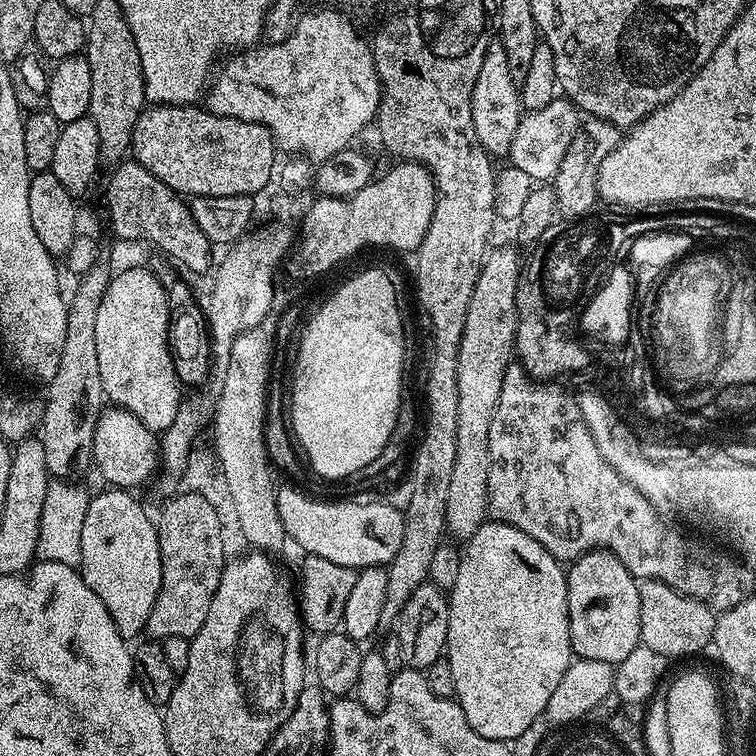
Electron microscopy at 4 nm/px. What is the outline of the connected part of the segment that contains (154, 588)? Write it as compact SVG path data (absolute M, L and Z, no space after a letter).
M108 486L97 496L93 495L88 502L86 516L82 525L81 562L78 567L80 576L102 598L102 606L106 606L106 614L114 618L114 626L118 634L125 638L133 638L148 627L150 610L154 610L154 602L158 598L158 590L162 586L162 554L158 550L158 534L153 517L144 513L144 508L135 500L131 491L115 486Z

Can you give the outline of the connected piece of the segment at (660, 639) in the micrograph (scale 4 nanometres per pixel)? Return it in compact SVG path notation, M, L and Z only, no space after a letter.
M657 580L639 583L639 620L641 645L674 660L708 648L712 643L717 615L704 603L674 590Z

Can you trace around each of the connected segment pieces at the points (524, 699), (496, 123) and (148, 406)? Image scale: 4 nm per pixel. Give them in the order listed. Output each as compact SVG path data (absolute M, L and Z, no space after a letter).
M483 523L463 545L458 578L448 596L446 659L450 674L454 674L454 699L462 706L466 722L482 738L509 742L530 722L545 715L550 694L554 694L574 659L568 621L568 578L561 561L514 526Z
M499 42L489 44L486 58L482 58L482 70L478 70L474 94L470 98L470 114L474 114L474 134L488 155L493 158L507 157L522 117L522 105L517 77L513 76L506 50L502 50Z
M124 268L120 273L113 275L109 279L106 286L106 294L102 294L102 306L98 306L98 318L94 322L94 343L98 346L98 374L102 378L102 390L105 397L115 407L125 408L130 414L134 414L134 418L138 418L138 422L142 422L142 426L146 426L153 434L164 432L170 426L170 422L174 422L174 414L178 414L180 402L182 399L182 385L180 380L175 376L174 362L171 361L171 352L167 344L167 326L168 326L168 306L167 291L160 284L160 277L156 272L147 272L144 268Z

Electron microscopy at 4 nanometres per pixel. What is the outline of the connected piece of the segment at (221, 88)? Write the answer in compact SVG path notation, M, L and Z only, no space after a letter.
M323 12L304 20L299 32L283 47L272 48L265 43L229 55L219 65L207 89L206 107L216 116L258 122L276 131L280 142L288 148L296 149L298 154L313 162L323 162L347 149L352 133L372 115L376 107L376 94L376 79L364 44L352 36L352 32L348 32L348 24L344 24L340 16L328 16L328 12Z

